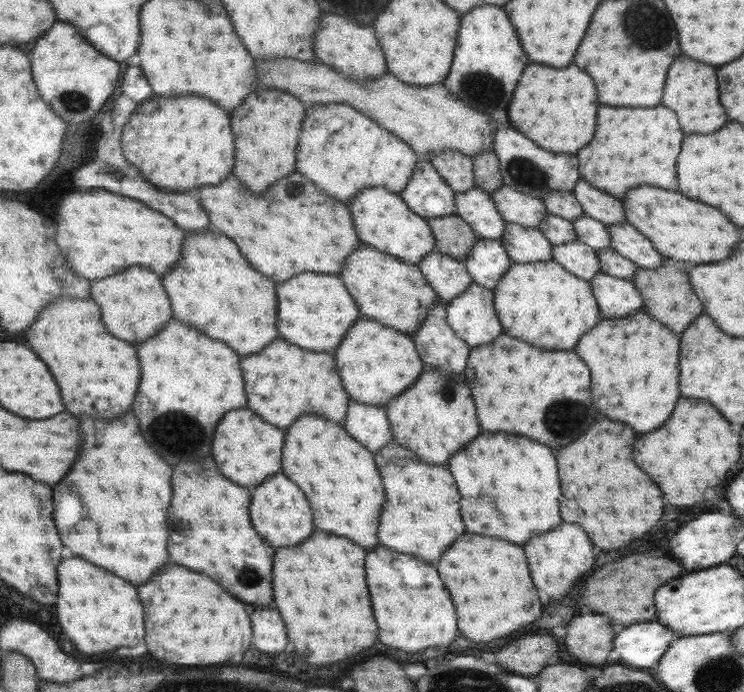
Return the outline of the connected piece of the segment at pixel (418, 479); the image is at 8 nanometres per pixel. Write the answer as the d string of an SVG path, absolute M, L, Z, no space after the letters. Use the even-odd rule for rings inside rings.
M392 440L382 449L376 451L376 462L380 462L380 474L384 474L384 490L386 502L380 516L380 544L392 546L392 550L400 550L402 554L416 554L426 562L438 562L440 554L460 536L464 534L464 522L460 516L460 494L454 484L452 474L444 466L434 466L424 462L413 450L400 446Z

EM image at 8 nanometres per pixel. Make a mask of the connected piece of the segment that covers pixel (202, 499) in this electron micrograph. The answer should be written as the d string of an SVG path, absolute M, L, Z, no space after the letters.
M210 456L176 466L172 486L176 486L176 498L172 498L172 510L168 510L168 522L172 522L172 542L168 542L172 562L212 574L212 578L224 582L236 598L244 598L248 604L272 604L274 548L260 538L250 524L248 504L252 490L226 480Z

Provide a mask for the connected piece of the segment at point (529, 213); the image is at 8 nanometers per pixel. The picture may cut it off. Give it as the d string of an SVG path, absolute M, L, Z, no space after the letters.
M504 185L490 194L497 211L505 222L520 223L524 228L538 228L547 216L544 203L539 198L524 194L514 187Z

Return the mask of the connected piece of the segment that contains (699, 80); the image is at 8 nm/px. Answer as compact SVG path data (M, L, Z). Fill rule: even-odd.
M684 54L676 58L676 66L668 70L668 86L664 88L662 104L672 106L672 110L680 114L680 122L684 122L684 130L688 130L688 134L694 134L694 132L710 134L710 132L720 130L728 122L726 110L722 108L720 98L718 98L718 82L716 82L714 68L702 62L696 62ZM706 74L708 74L708 84L706 84Z

